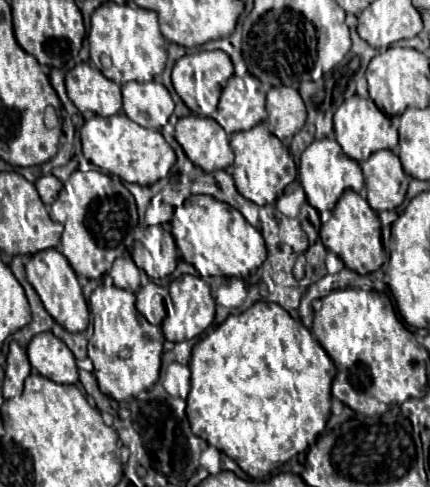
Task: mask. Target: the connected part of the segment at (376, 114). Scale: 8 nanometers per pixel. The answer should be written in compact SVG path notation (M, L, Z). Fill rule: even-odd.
M352 96L350 100L346 100L334 112L334 132L342 150L356 162L368 160L368 156L378 150L384 150L384 148L394 150L398 146L398 130L392 126L390 118L384 116L372 100L362 100L358 96Z

